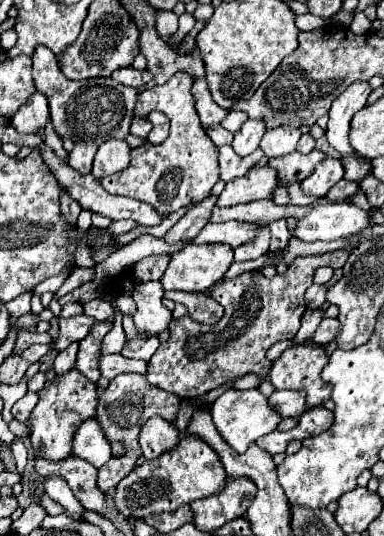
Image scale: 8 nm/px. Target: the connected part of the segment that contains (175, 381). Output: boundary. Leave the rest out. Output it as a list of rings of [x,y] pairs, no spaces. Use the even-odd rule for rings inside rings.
[[[345,247],[323,255],[301,255],[287,265],[285,273],[277,273],[271,279],[257,271],[249,271],[215,283],[209,287],[207,295],[211,293],[211,297],[225,309],[221,321],[215,325],[203,325],[193,321],[189,315],[171,319],[169,339],[161,343],[157,353],[151,357],[149,373],[145,375],[147,381],[163,391],[191,399],[247,373],[257,373],[267,379],[271,361],[265,361],[265,353],[273,343],[295,337],[305,313],[303,295],[307,287],[313,285],[315,271],[325,265],[341,269],[347,257],[349,251]]]

